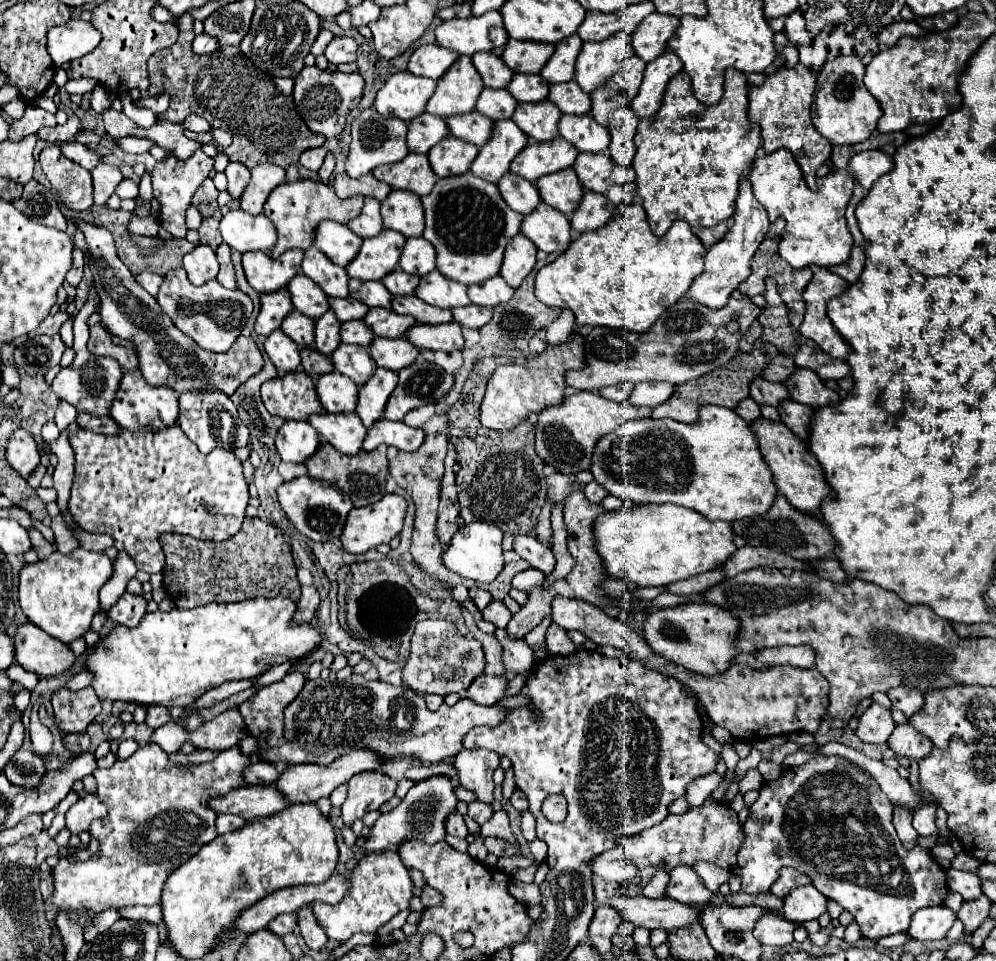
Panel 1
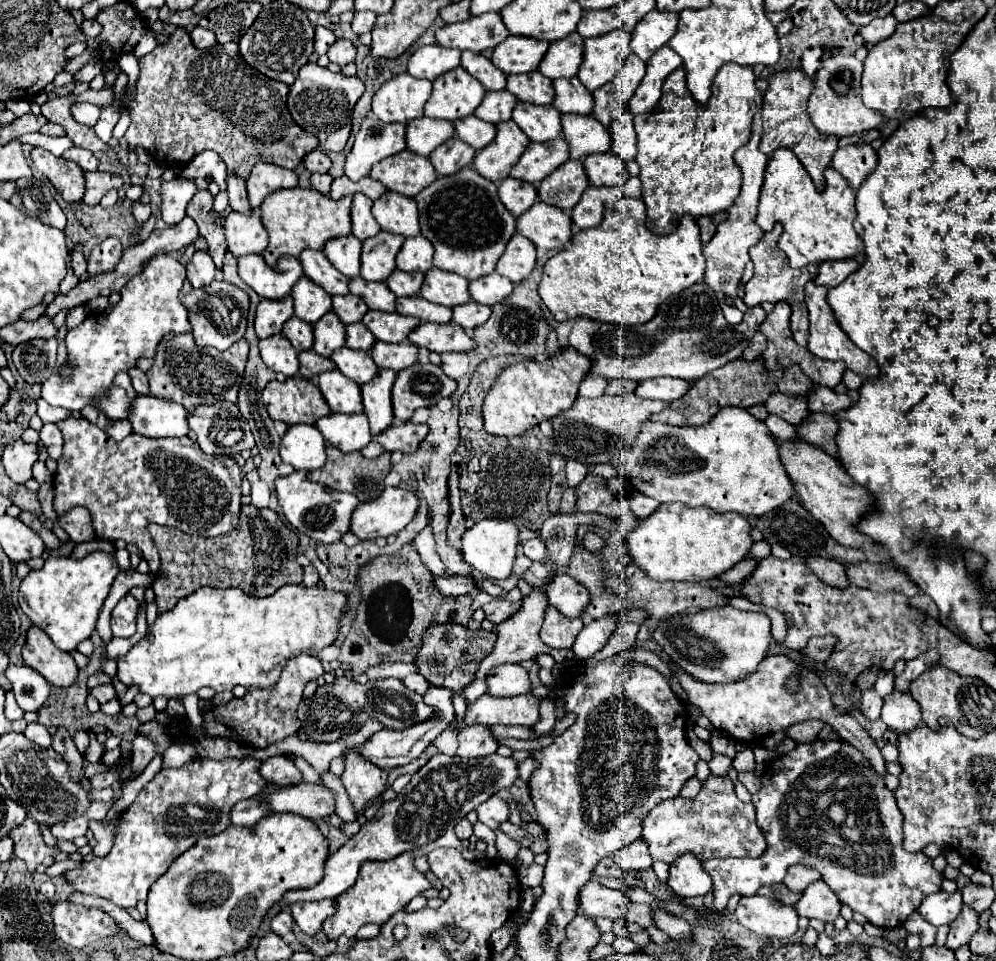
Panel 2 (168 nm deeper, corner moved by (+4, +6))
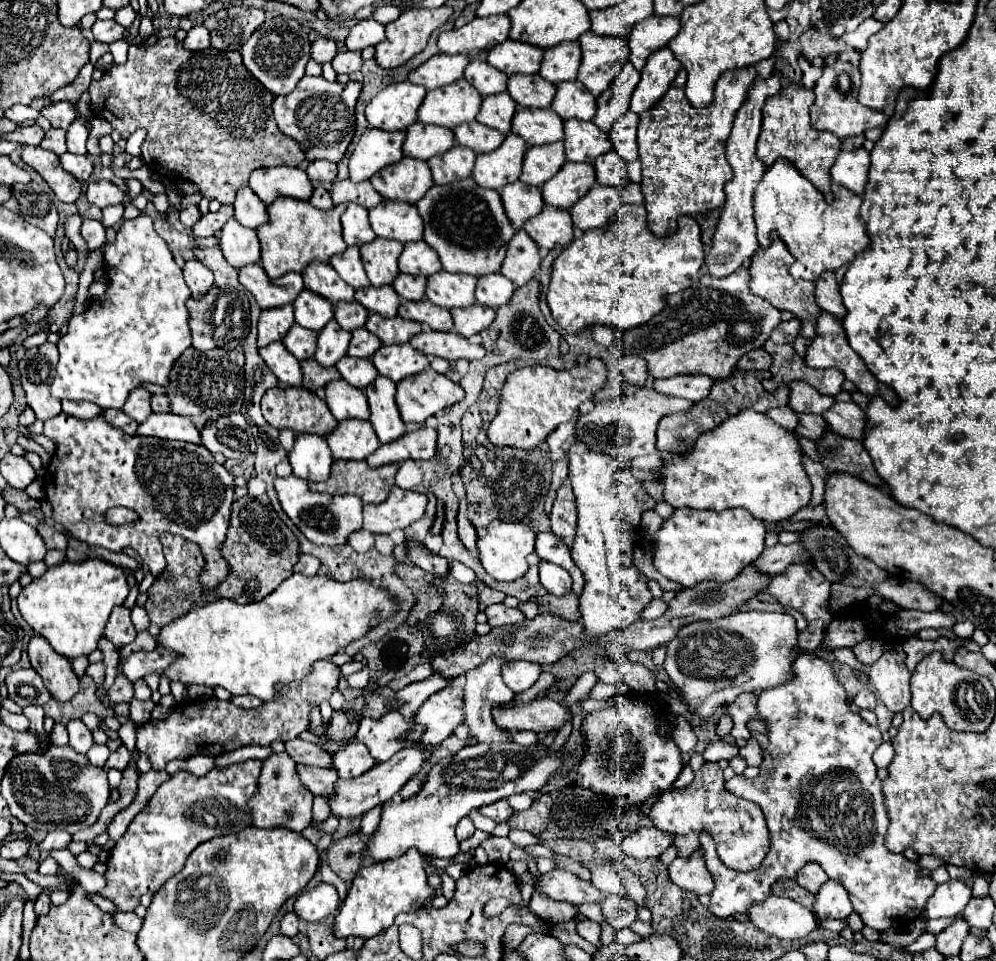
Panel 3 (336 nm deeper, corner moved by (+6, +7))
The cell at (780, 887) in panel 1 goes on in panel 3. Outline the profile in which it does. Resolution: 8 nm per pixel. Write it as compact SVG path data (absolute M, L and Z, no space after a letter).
M806 863L796 875L796 883L810 893L818 893L818 889L826 881L828 881L828 875L824 873L824 869L818 863Z

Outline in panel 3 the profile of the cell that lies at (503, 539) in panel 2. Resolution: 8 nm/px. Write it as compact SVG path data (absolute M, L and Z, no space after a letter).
M492 521L486 529L486 533L478 537L480 561L482 561L484 569L496 581L516 581L516 579L524 577L528 571L528 555L534 553L534 541L536 541L536 533L522 523Z

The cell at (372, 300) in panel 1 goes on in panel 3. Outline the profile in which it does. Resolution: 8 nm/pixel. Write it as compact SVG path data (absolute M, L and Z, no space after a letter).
M390 285L358 289L356 291L356 301L362 303L368 311L378 313L382 317L396 317L398 305L400 305L400 297Z

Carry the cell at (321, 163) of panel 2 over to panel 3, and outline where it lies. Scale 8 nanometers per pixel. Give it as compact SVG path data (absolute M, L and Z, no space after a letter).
M314 161L314 163L308 165L306 173L308 173L308 177L312 181L318 181L318 183L334 183L338 169L336 169L336 163L332 163L332 161Z

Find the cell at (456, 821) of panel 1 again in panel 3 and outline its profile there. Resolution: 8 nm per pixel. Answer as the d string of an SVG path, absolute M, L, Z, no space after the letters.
M464 817L464 819L456 825L456 837L458 837L458 841L468 839L474 831L476 831L476 827L474 827L474 823L470 821L470 817Z

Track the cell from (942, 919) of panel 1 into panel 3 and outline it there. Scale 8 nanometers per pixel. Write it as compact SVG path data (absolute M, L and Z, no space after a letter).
M948 879L946 883L938 885L934 895L928 899L924 917L936 919L936 917L954 917L964 911L972 897L972 889L958 879Z

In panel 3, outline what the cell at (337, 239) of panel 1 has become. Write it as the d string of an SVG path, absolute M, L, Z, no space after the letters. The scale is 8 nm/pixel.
M348 247L344 253L338 253L330 259L330 265L336 269L336 273L354 289L364 289L370 285L366 271L362 267L360 259L360 249L358 247Z

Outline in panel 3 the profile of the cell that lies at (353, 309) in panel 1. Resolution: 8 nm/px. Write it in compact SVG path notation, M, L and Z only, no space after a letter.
M352 301L352 303L338 303L334 307L334 317L338 321L338 325L346 331L354 331L354 329L360 329L364 327L366 319L368 319L370 311L366 311L358 301Z

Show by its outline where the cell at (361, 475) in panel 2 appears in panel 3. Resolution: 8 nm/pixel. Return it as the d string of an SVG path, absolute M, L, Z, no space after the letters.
M334 461L330 479L326 483L312 483L310 489L332 495L358 495L364 505L382 503L396 485L394 477L398 467L400 465L394 463L372 469L366 461Z

